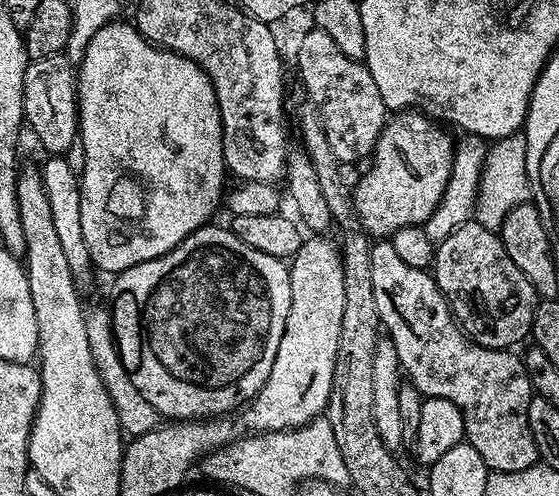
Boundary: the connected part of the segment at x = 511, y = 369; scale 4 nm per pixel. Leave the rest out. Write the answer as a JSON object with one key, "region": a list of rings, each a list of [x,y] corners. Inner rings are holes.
{"region":[[[376,240],[371,246],[373,267],[373,300],[377,303],[380,326],[393,343],[397,359],[406,380],[419,388],[424,398],[449,399],[461,411],[465,423],[466,444],[477,447],[477,455],[485,459],[488,470],[496,473],[525,471],[539,461],[533,431],[529,431],[529,403],[533,390],[525,371],[522,356],[511,349],[481,347],[463,332],[458,321],[451,316],[447,298],[437,287],[434,276],[426,269],[409,267],[393,251],[390,240]]]}

